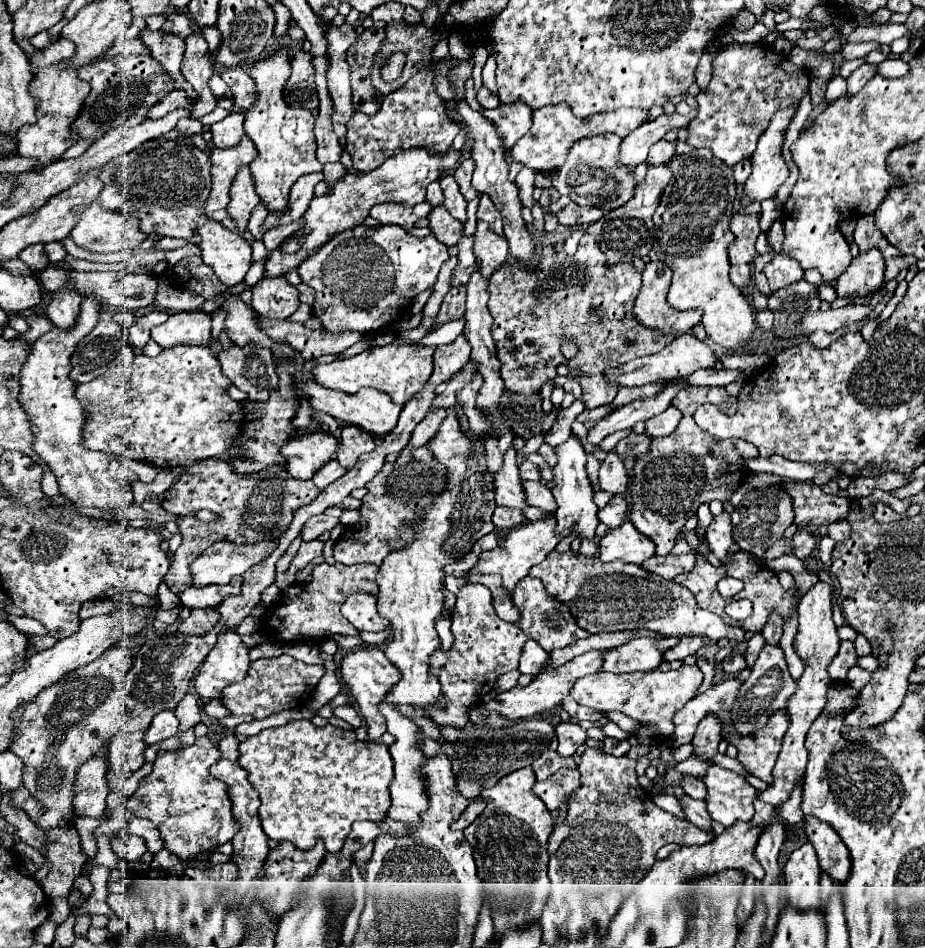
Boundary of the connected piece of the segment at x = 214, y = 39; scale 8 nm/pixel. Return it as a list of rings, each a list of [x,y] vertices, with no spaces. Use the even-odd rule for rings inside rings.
[[[209,27],[209,29],[201,31],[201,35],[203,35],[205,41],[209,43],[209,51],[211,51],[211,49],[215,51],[215,47],[219,47],[219,43],[221,43],[221,33],[219,33],[215,27]]]

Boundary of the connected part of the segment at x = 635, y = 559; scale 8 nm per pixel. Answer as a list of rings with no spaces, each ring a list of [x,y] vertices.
[[[625,521],[621,527],[607,531],[607,535],[599,543],[599,559],[615,561],[621,559],[625,563],[641,565],[645,559],[655,555],[655,547],[651,539],[645,539],[631,521]]]

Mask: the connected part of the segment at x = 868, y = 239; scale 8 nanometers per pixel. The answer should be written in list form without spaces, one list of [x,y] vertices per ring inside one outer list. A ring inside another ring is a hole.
[[[865,215],[857,221],[857,229],[855,229],[855,243],[859,247],[859,251],[867,251],[877,247],[885,259],[889,257],[903,257],[903,253],[893,247],[889,241],[885,241],[885,237],[881,235],[881,231],[875,227],[873,223],[873,215]]]

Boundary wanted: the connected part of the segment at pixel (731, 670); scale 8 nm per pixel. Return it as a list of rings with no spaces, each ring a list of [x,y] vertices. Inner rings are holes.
[[[729,655],[721,661],[721,667],[723,667],[725,675],[737,675],[739,671],[747,669],[747,663],[745,663],[743,655]]]

